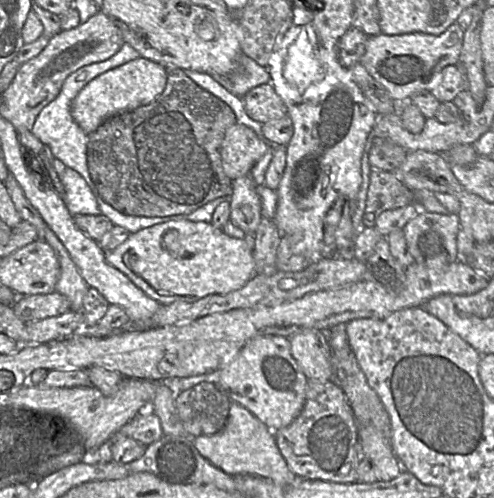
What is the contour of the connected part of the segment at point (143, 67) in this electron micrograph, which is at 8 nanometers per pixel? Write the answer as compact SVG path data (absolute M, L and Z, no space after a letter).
M138 57L98 75L87 83L70 104L71 116L86 134L90 134L108 118L154 101L163 92L166 81L165 67L146 58Z

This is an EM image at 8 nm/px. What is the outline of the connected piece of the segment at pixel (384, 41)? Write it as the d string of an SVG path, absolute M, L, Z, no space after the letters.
M455 22L442 34L407 33L401 35L377 34L368 36L365 53L360 58L367 72L379 82L396 103L408 102L416 92L431 91L442 70L458 61L465 31Z

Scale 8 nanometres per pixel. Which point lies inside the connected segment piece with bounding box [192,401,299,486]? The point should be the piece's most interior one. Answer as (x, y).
(245, 445)

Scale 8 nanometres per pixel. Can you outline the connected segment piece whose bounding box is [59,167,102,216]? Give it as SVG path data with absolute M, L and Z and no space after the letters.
M66 167L59 178L64 187L63 200L72 216L102 214L90 187L78 172Z

